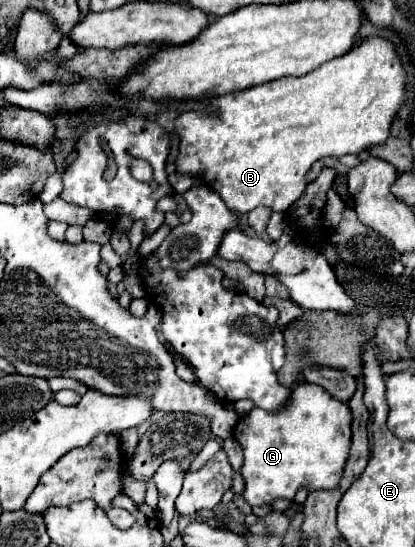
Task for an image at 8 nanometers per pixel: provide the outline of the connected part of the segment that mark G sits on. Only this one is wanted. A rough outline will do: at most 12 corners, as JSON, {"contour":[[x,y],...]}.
{"contour":[[298,384],[234,428],[250,506],[332,490],[350,408]]}

